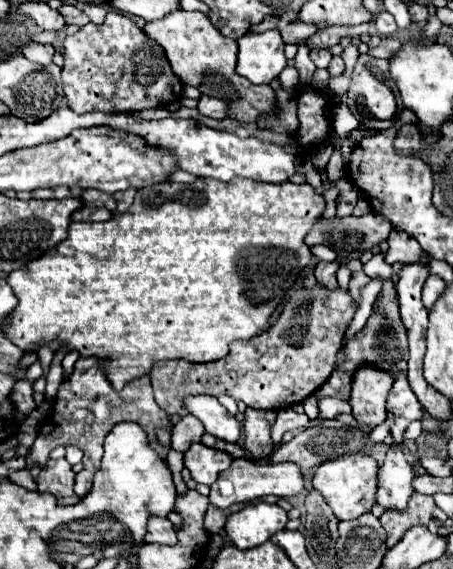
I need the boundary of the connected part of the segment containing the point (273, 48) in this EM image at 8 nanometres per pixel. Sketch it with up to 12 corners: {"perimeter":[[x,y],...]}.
{"perimeter":[[278,30],[238,38],[236,72],[272,82],[286,66]]}

